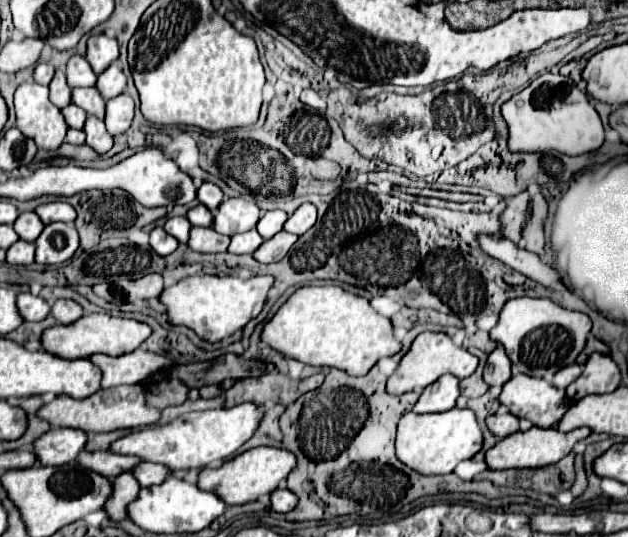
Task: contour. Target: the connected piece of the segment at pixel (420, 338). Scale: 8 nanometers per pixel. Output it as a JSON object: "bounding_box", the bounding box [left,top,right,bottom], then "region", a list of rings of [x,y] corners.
{"bounding_box":[387,331,479,395],"region":[[[425,331],[415,337],[415,341],[411,343],[411,349],[403,355],[397,371],[387,379],[387,393],[401,395],[401,393],[413,391],[413,389],[425,389],[427,385],[431,385],[445,373],[465,379],[477,369],[477,365],[479,365],[479,359],[475,355],[471,355],[467,349],[453,345],[453,341],[445,333]]]}

